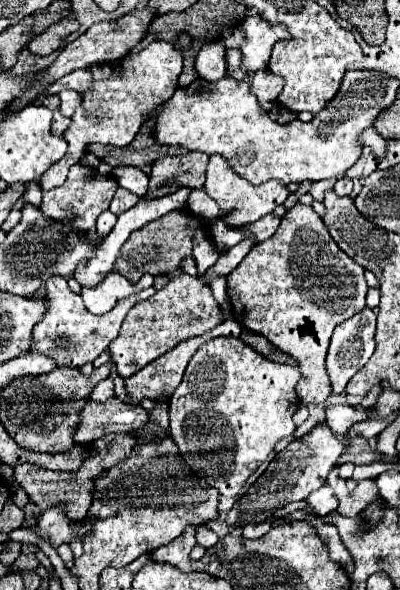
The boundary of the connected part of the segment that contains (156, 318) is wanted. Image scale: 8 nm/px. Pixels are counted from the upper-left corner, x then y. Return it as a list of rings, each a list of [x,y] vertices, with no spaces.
[[[179,273],[171,277],[171,281],[151,295],[149,299],[137,303],[129,313],[145,313],[145,317],[127,315],[119,337],[111,343],[109,355],[117,367],[117,373],[125,379],[135,375],[147,363],[161,357],[165,351],[173,349],[185,339],[203,335],[221,323],[221,307],[211,295],[211,289],[199,281],[199,277],[191,277],[187,273]]]

